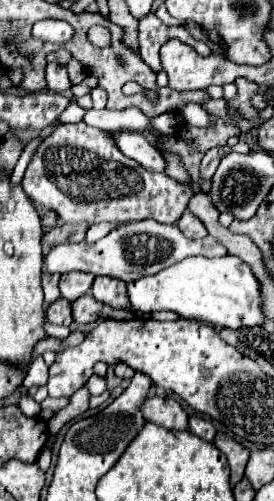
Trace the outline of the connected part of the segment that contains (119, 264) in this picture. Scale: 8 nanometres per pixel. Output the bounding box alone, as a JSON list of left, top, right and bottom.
[45,220,227,282]

